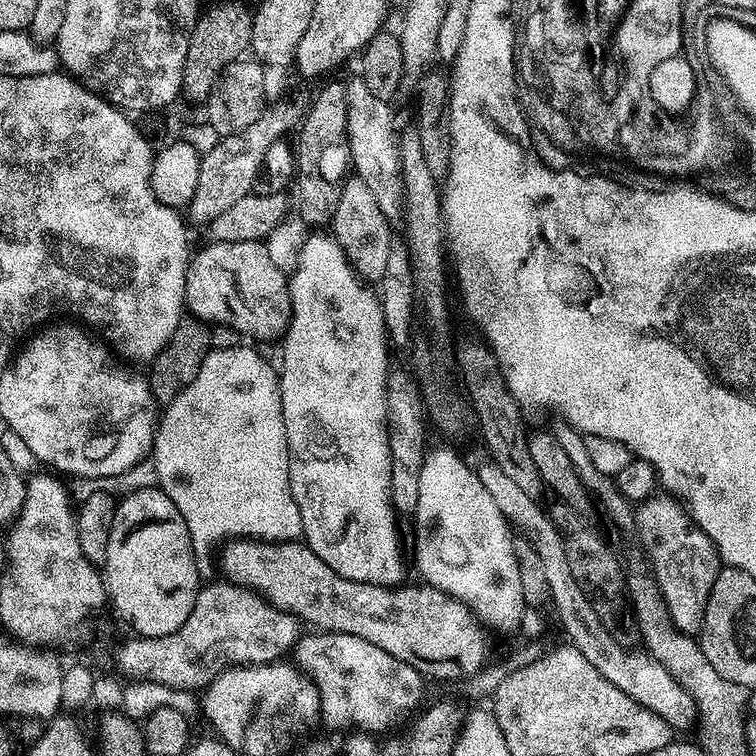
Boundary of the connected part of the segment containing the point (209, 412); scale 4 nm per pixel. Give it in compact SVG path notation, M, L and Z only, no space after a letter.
M211 349L197 376L163 409L150 460L156 463L155 483L178 506L197 557L210 555L216 543L229 538L301 539L302 514L290 494L278 372L254 349Z

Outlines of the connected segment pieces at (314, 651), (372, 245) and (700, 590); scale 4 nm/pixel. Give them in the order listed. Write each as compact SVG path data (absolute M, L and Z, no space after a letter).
M321 631L312 635L316 636L304 634L297 640L294 663L304 675L312 677L320 691L320 714L326 727L351 729L352 723L364 728L370 724L396 724L421 707L426 680L414 666L357 636Z
M355 174L349 175L344 183L340 185L340 189L342 190L342 198L338 198L338 210L334 210L332 215L331 235L336 237L346 254L349 264L360 275L361 280L365 282L379 282L382 274L386 274L386 258L390 258L390 250L394 243L392 232L388 229L390 221L383 216L382 210L378 208L378 203L374 200L368 185L360 176Z
M653 494L647 500L639 501L635 505L634 528L637 533L640 531L640 540L644 543L645 550L648 551L648 560L652 563L650 572L660 588L672 624L679 632L685 634L699 633L700 627L704 625L706 602L710 598L714 578L722 567L722 557L716 553L716 548L712 544L712 537L701 525L693 521L687 508L675 496L667 494Z

